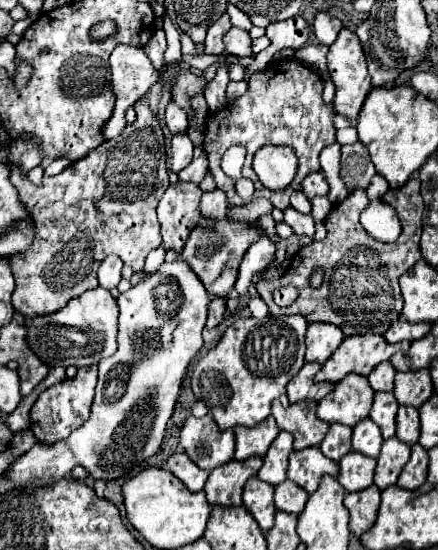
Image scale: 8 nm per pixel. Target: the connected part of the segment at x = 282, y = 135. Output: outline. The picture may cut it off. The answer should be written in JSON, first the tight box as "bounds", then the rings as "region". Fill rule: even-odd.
{"bounds":[204,59,336,211],"region":[[[296,59],[272,61],[264,71],[254,73],[250,77],[246,95],[242,95],[234,103],[228,103],[218,113],[208,115],[206,131],[204,131],[204,151],[208,153],[208,161],[210,161],[208,169],[210,169],[216,185],[222,191],[226,191],[230,205],[248,205],[258,197],[266,197],[280,211],[290,207],[290,195],[300,189],[302,179],[320,169],[320,163],[318,163],[320,151],[336,141],[336,135],[334,135],[336,129],[332,125],[334,107],[322,103],[322,89],[324,89],[322,77],[316,71],[312,71],[310,67],[306,67],[304,63],[300,63]],[[232,145],[246,147],[246,161],[244,161],[242,177],[250,179],[256,187],[254,197],[248,201],[238,197],[234,179],[224,175],[224,171],[220,169],[220,159],[222,159],[224,151]],[[262,145],[290,145],[296,151],[298,173],[290,185],[290,189],[284,189],[282,193],[270,193],[258,181],[258,177],[254,177],[254,169],[252,169],[254,155],[252,153],[256,153]]]}

